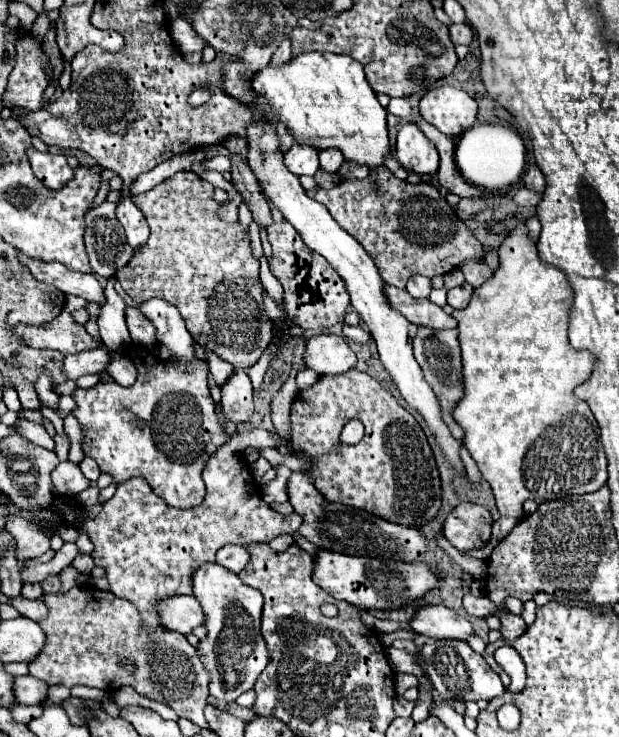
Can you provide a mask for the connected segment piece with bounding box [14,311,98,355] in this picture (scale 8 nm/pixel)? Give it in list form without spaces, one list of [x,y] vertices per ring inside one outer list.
[[[62,311],[52,323],[32,327],[32,325],[16,325],[14,335],[28,347],[34,349],[56,349],[64,355],[80,353],[88,349],[96,349],[98,343],[86,333],[82,325],[78,325],[68,311]]]

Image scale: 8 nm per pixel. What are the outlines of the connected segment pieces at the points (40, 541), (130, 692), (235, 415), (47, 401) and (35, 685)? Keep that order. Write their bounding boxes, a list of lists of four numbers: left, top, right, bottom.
[[6,515,50,561],[114,686,178,721],[220,369,254,423],[34,371,58,407],[12,675,48,705]]

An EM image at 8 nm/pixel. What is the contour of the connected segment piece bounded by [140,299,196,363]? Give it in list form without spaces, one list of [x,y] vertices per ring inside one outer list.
[[[150,299],[140,305],[140,311],[152,321],[156,329],[156,339],[174,355],[178,355],[178,361],[192,363],[192,359],[196,359],[192,347],[194,341],[184,327],[184,319],[180,317],[176,307],[172,307],[164,299]]]

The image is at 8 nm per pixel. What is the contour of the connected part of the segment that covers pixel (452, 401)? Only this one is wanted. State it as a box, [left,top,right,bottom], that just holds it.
[414,327,480,483]

